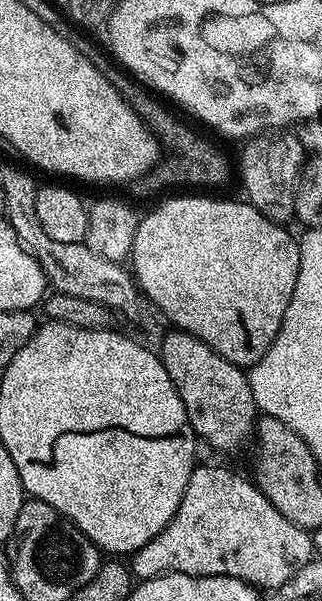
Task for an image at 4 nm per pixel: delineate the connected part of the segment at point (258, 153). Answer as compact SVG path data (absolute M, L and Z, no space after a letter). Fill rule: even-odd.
M295 138L267 146L258 142L248 141L239 158L239 166L237 162L237 176L239 172L239 182L243 185L242 197L265 217L280 224L290 223L295 218L295 194L299 190L299 175L305 165L305 151Z

